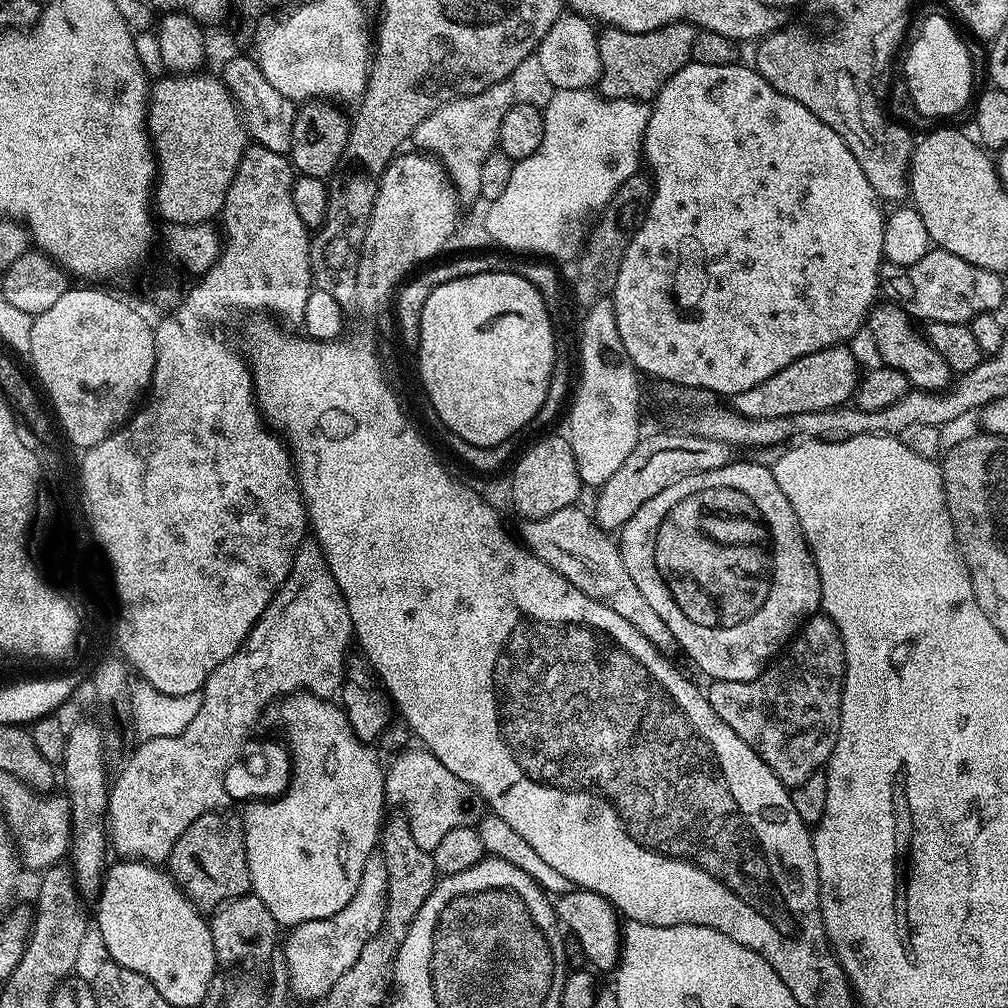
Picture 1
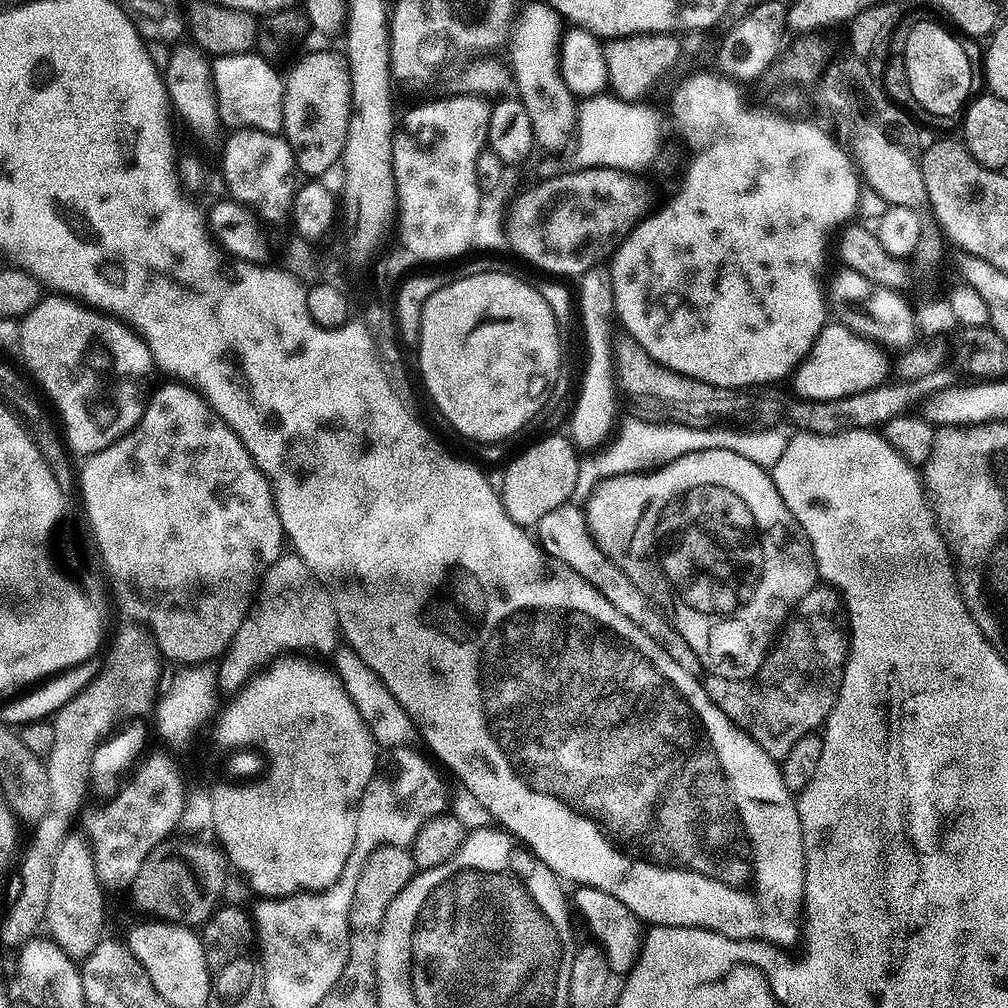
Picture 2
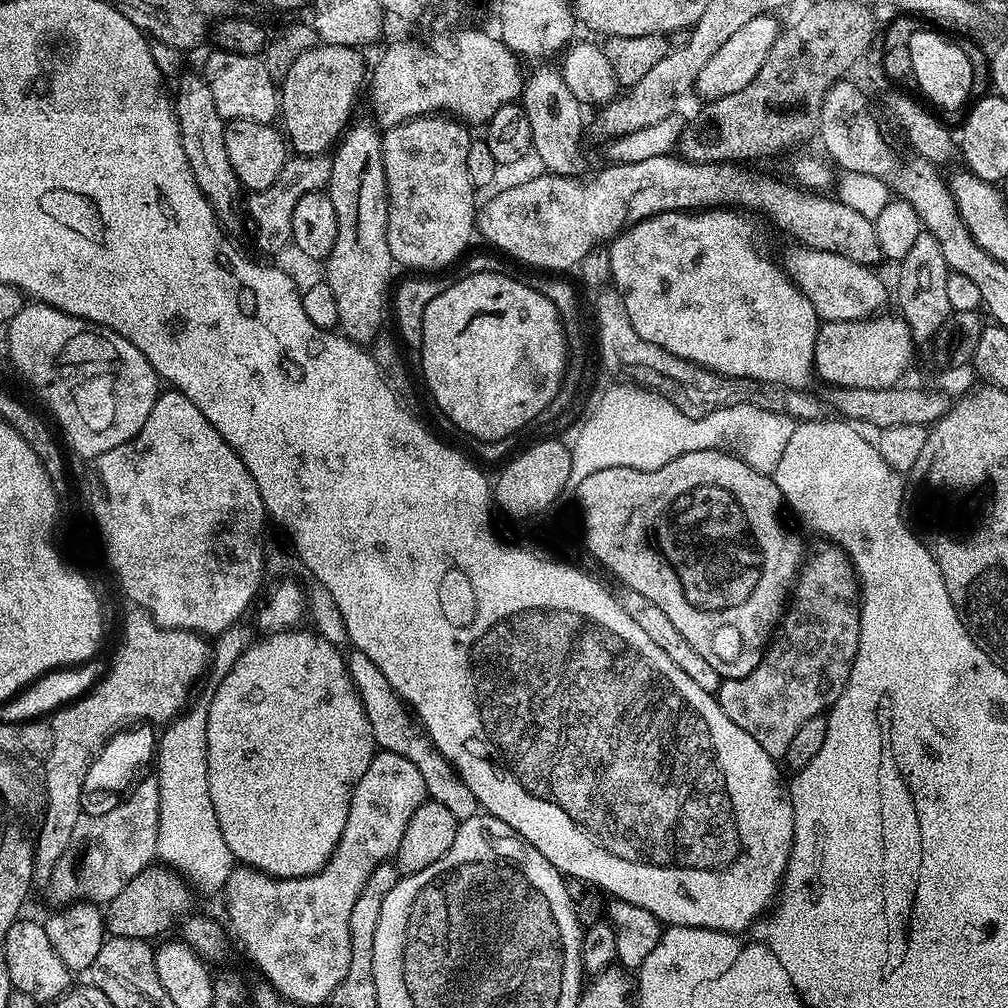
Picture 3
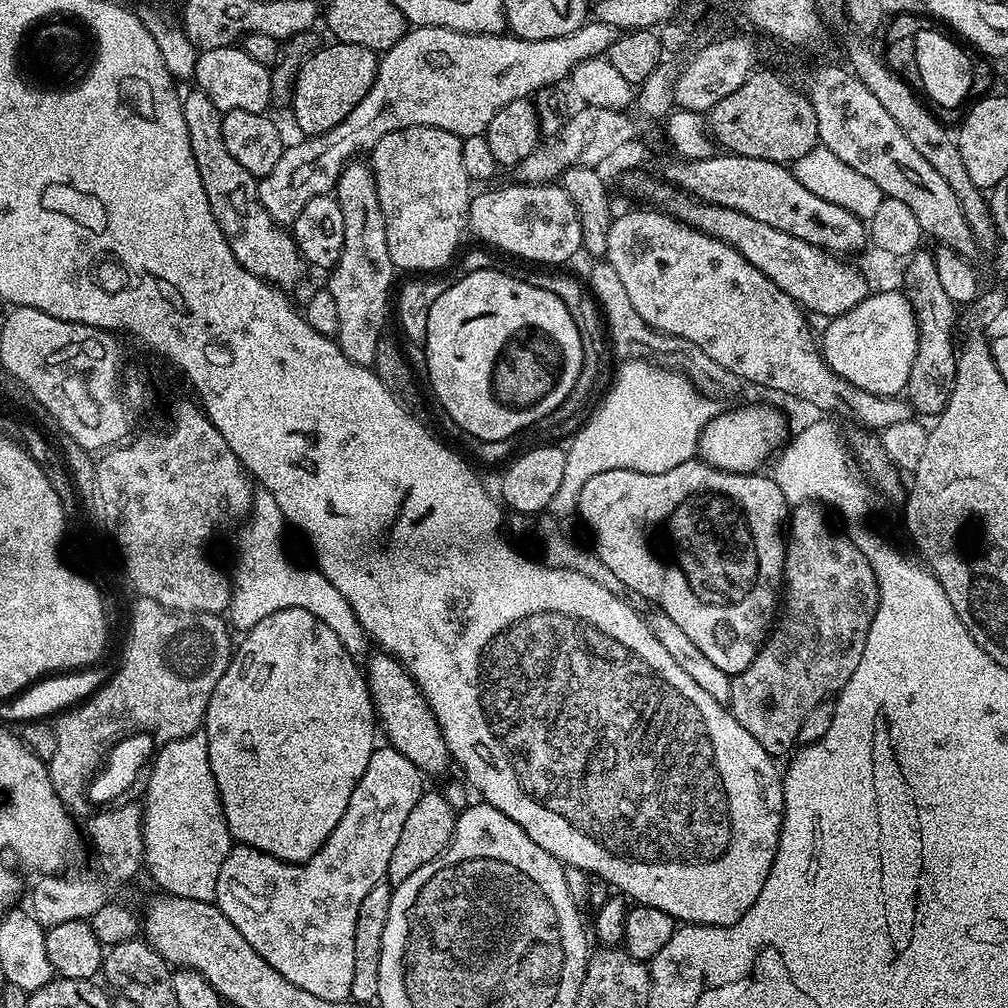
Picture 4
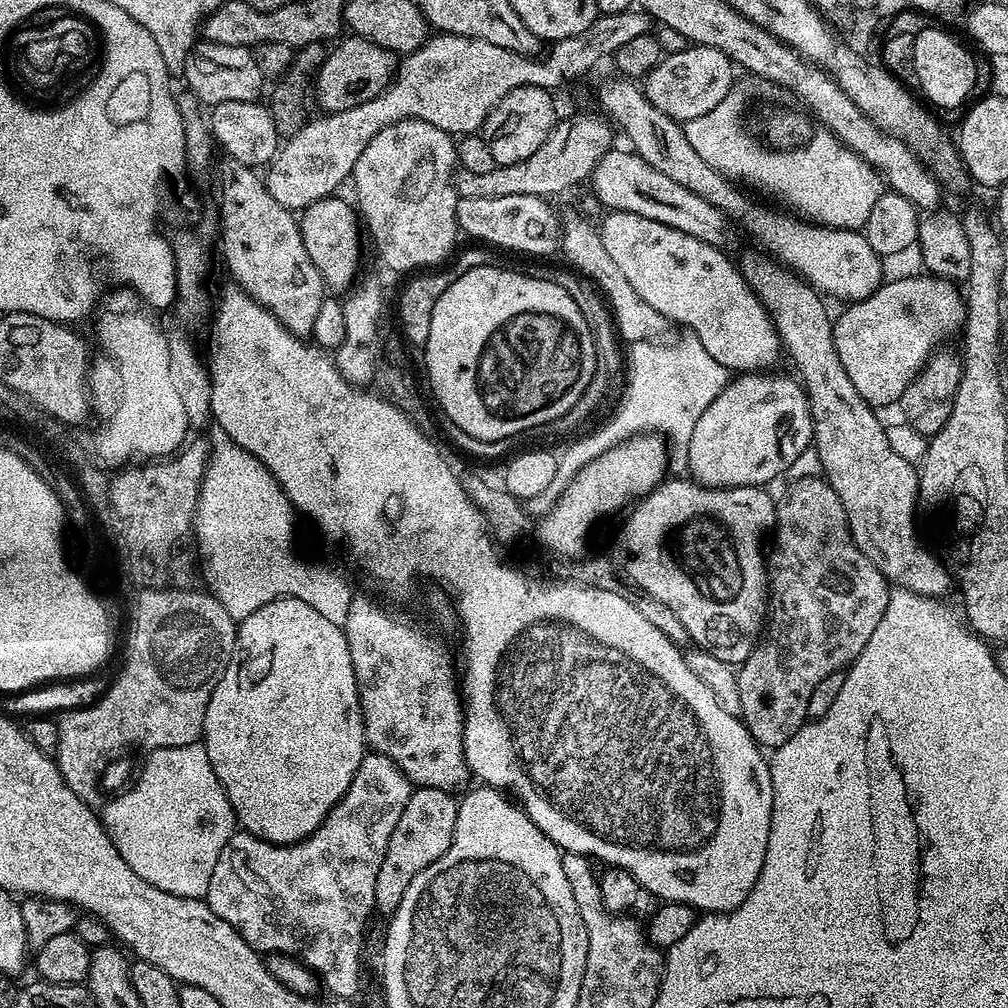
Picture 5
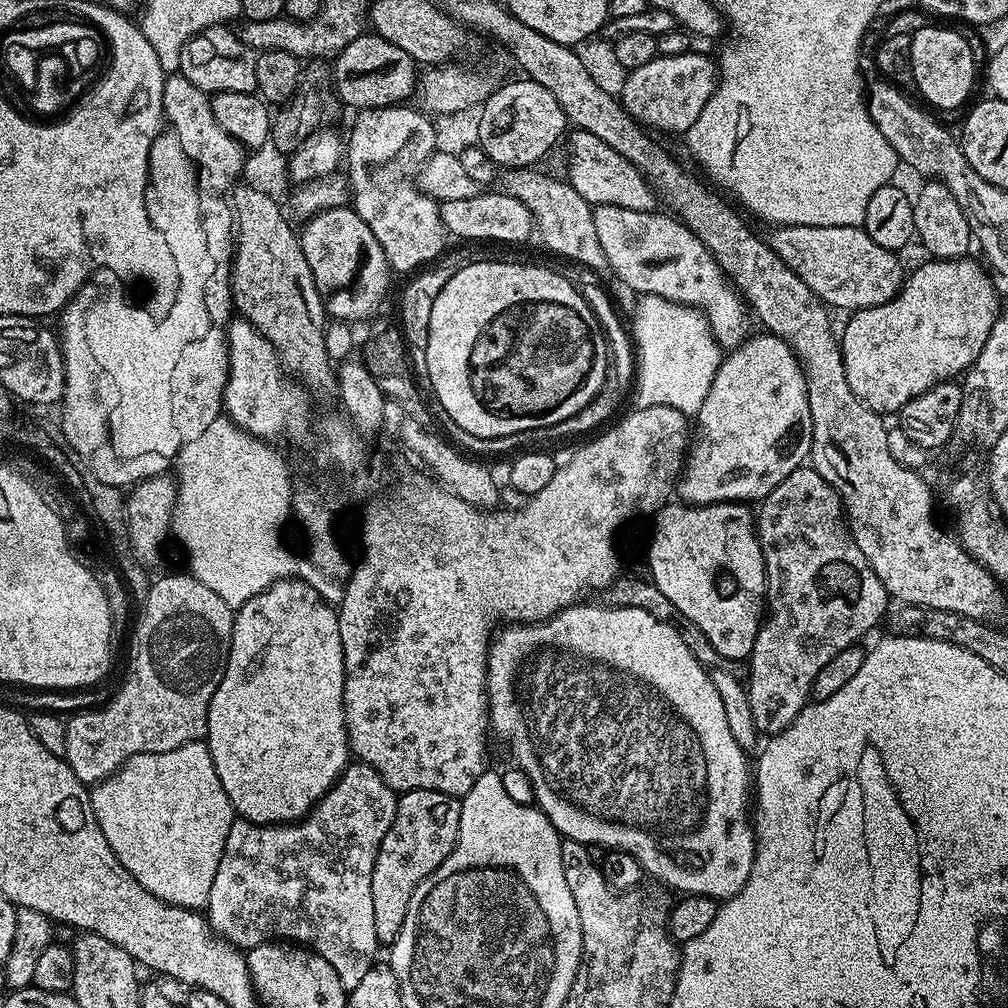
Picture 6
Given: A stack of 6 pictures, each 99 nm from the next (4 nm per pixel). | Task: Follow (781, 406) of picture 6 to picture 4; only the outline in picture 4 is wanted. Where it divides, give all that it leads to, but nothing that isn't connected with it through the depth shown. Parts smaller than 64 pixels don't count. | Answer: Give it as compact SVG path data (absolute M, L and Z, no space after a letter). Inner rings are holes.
M744 404L733 412L717 411L700 432L699 459L726 472L755 473L768 459L771 461L789 439L788 420L768 404Z

